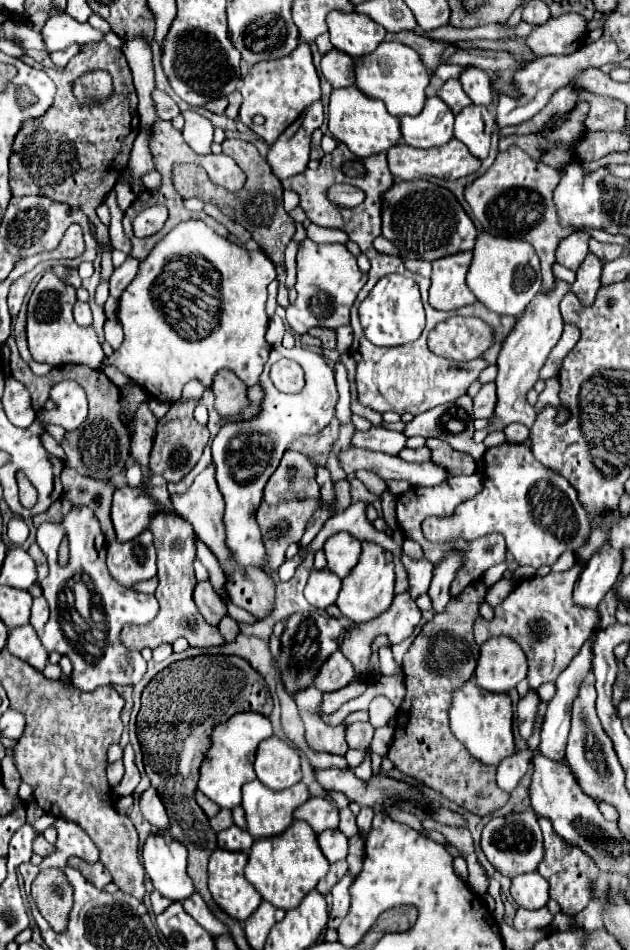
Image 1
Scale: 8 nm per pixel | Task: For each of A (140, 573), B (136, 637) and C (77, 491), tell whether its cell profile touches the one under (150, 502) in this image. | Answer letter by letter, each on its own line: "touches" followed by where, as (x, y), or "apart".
A: touches (132, 538)
B: touches (157, 514)
C: touches (110, 514)

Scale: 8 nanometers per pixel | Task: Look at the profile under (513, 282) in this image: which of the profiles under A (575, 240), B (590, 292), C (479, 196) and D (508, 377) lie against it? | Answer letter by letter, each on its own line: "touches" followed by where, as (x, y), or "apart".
A: apart
B: apart
C: touches (529, 244)
D: touches (528, 303)

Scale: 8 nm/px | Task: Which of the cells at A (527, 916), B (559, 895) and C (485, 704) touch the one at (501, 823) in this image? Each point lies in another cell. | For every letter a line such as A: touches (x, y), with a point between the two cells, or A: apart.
A: apart
B: touches (542, 841)
C: apart

